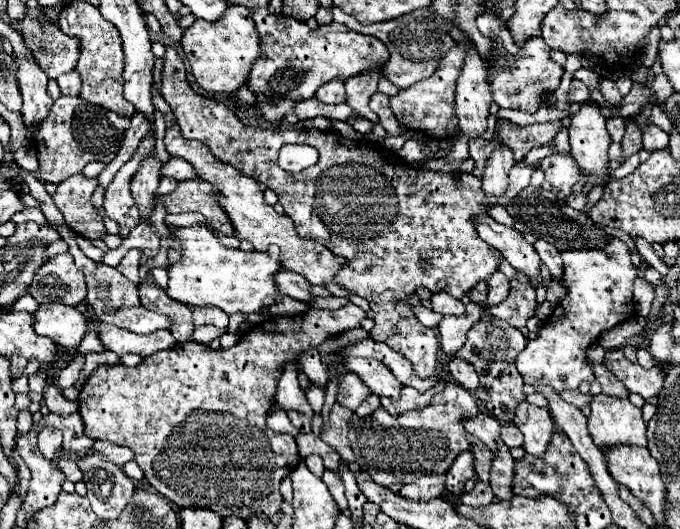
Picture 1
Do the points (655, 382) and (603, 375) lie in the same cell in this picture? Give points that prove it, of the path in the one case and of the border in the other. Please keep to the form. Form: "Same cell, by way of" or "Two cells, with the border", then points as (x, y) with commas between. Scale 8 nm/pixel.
Two cells, with the border (604, 363), (606, 363), (609, 370), (618, 379), (622, 380), (625, 388), (628, 388), (628, 391), (631, 392)

